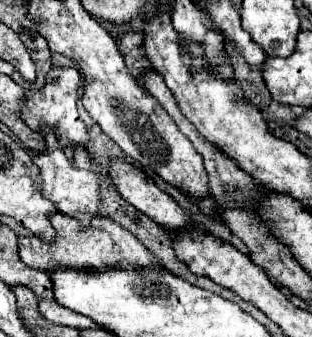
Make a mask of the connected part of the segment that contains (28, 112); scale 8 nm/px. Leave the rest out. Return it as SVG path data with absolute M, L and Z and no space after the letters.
M53 68L47 74L47 84L41 90L27 92L27 104L21 110L21 118L33 130L39 130L41 126L49 126L57 136L67 138L73 146L89 144L89 132L87 132L83 120L79 118L79 110L77 110L81 86L83 86L83 82L75 68Z

